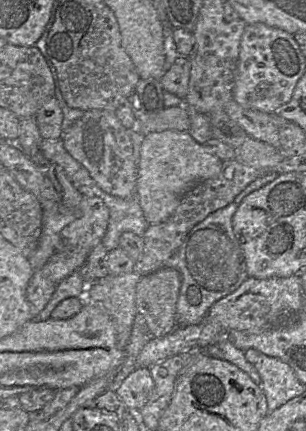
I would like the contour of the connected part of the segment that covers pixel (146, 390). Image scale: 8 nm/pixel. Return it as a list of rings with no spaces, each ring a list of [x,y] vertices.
[[[136,368],[121,383],[116,395],[127,409],[140,410],[150,399],[154,380],[149,368]]]

